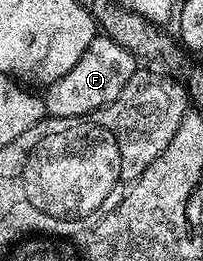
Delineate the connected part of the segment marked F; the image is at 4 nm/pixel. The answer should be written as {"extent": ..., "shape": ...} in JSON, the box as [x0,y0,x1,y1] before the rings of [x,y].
{"extent":[42,34,137,119],"shape":[[[100,34],[87,46],[85,53],[81,53],[81,61],[65,73],[55,83],[46,88],[47,95],[42,96],[47,115],[53,119],[61,117],[77,117],[89,115],[91,112],[108,107],[125,89],[125,85],[135,76],[137,60],[128,53],[116,39],[110,39],[108,35]]]}

